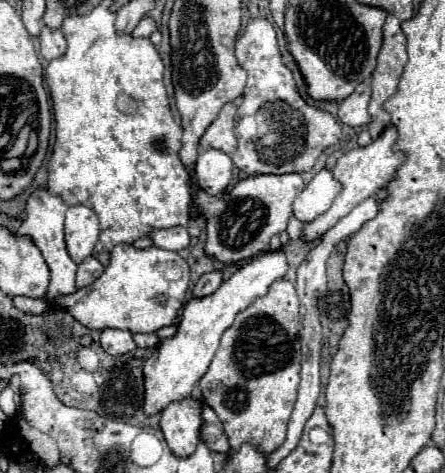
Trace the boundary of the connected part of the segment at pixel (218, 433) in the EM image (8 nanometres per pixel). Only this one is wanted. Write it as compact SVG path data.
M205 405L205 409L203 409L201 439L209 445L211 451L221 451L221 453L229 451L229 441L227 441L227 435L223 431L223 425L209 405Z

